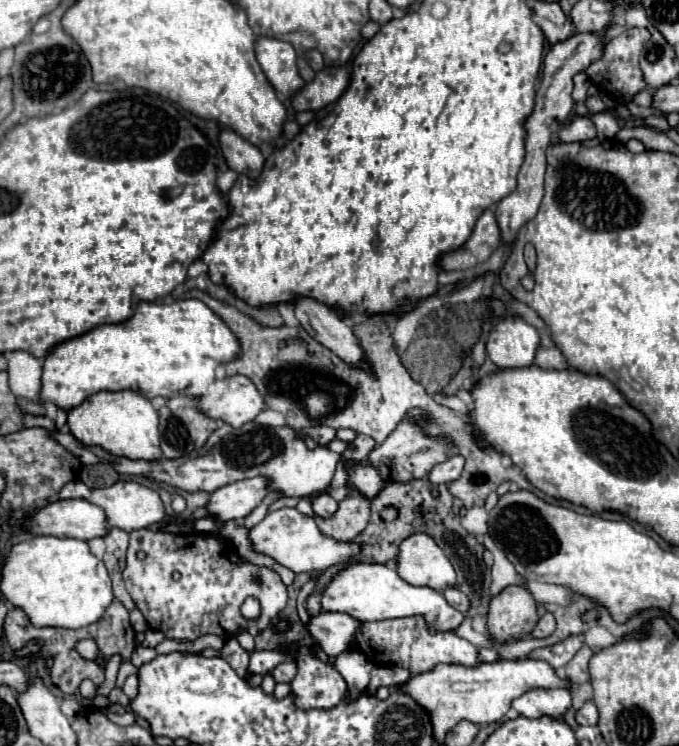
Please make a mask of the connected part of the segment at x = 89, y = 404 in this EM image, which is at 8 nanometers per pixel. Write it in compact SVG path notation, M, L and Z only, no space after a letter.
M99 391L85 399L79 407L67 413L67 425L71 435L83 445L97 445L111 455L127 459L161 459L159 447L159 413L151 401L137 391Z

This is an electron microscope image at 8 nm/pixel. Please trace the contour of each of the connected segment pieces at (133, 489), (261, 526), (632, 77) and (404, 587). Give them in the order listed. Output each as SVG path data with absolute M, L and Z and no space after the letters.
M75 479L73 483L67 483L59 491L59 499L89 499L91 503L97 503L105 511L111 527L119 527L127 533L155 525L165 517L165 509L163 509L159 495L155 491L151 491L149 487L143 487L135 481L117 481L111 487L103 487L103 489L93 491L93 489L85 487L85 483L81 483L81 479Z
M279 509L279 511L267 513L261 523L257 523L253 529L249 529L249 539L251 539L253 551L269 555L271 559L285 565L293 573L305 573L305 571L313 571L313 569L325 571L327 567L331 567L343 559L351 559L353 555L359 553L357 543L351 543L351 541L343 543L343 541L335 541L331 537L321 535L315 521L307 515L301 515L297 509Z
M627 29L625 33L617 35L615 39L611 39L607 45L605 45L605 53L599 61L595 61L589 69L587 69L587 75L593 83L601 85L607 93L615 95L619 101L627 103L631 101L639 91L647 89L647 83L645 83L645 77L641 75L641 67L639 67L639 53L643 49L643 43L649 39L649 31L647 29Z
M351 563L339 571L321 593L323 611L337 611L353 615L361 621L381 621L409 615L423 615L433 631L453 631L457 629L465 615L453 609L441 593L435 593L429 587L413 587L403 581L395 569L379 563Z

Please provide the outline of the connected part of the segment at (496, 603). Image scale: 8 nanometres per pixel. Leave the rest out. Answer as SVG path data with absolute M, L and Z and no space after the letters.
M509 585L491 599L487 627L497 643L513 635L529 635L537 621L537 601L523 585Z

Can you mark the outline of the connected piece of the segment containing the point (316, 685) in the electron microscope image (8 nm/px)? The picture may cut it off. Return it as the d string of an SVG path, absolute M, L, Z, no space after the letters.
M305 647L299 649L297 667L299 671L295 679L289 683L297 709L333 709L337 703L341 703L347 685L335 667L325 665L317 657L309 655Z

